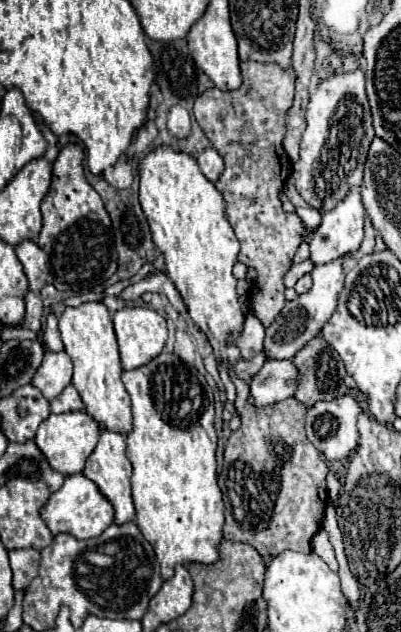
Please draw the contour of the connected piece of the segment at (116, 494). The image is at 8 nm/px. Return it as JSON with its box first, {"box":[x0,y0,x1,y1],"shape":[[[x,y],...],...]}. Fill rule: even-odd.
{"box":[83,429,135,523],"shape":[[[101,429],[99,443],[93,449],[93,453],[89,455],[83,475],[89,477],[93,483],[97,483],[101,493],[113,503],[115,523],[125,523],[129,519],[135,519],[135,507],[133,507],[133,499],[131,499],[131,463],[125,455],[125,435]]]}

